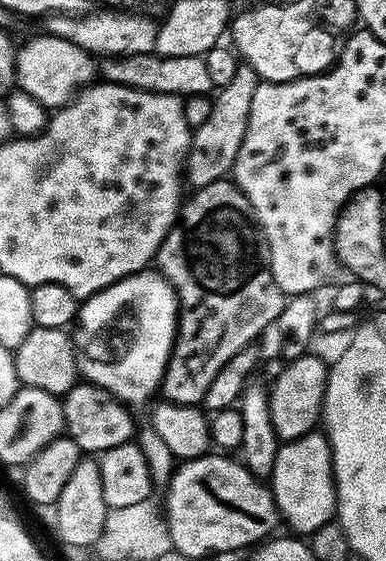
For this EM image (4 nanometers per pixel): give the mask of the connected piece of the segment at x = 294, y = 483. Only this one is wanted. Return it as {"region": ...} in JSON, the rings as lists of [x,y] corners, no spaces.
{"region":[[[312,432],[292,442],[284,442],[277,452],[269,479],[271,494],[279,509],[280,519],[292,526],[299,536],[310,536],[321,524],[332,521],[337,514],[335,501],[335,469],[331,445],[326,433]]]}

